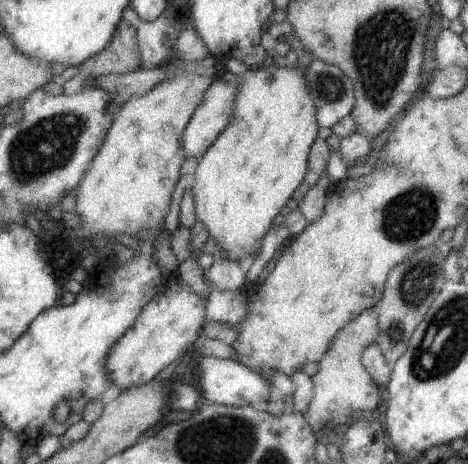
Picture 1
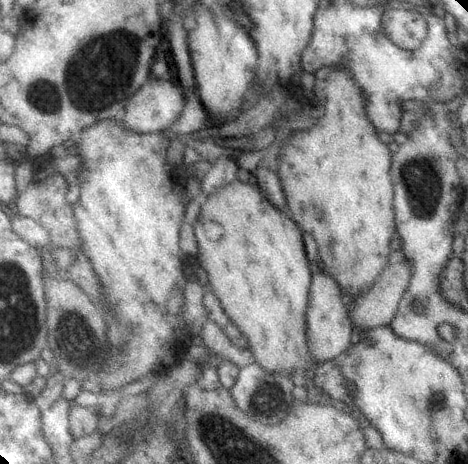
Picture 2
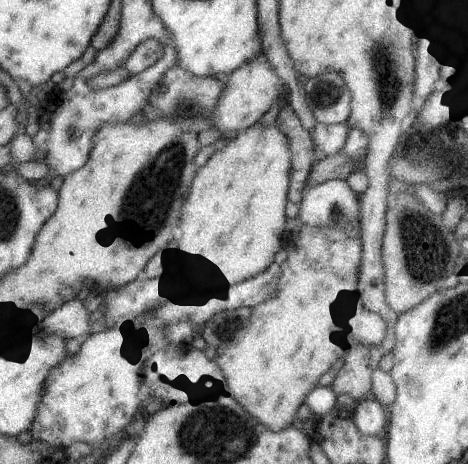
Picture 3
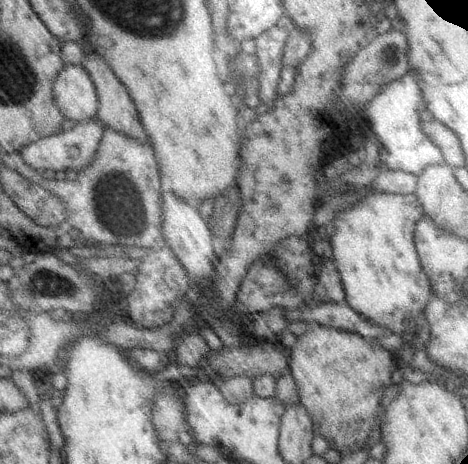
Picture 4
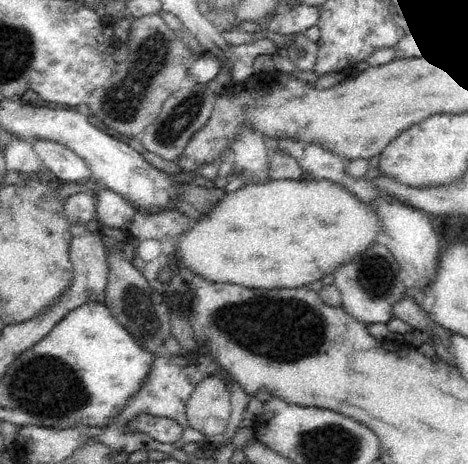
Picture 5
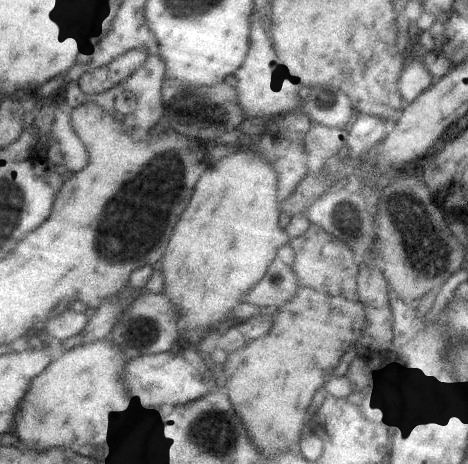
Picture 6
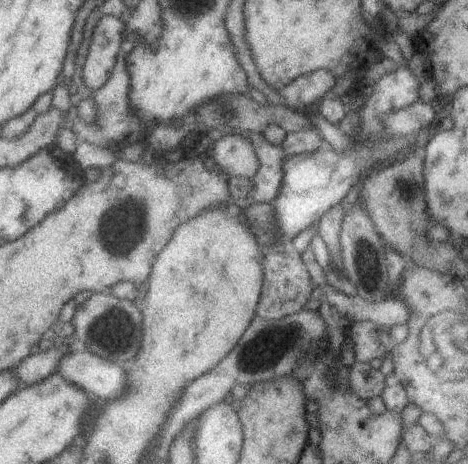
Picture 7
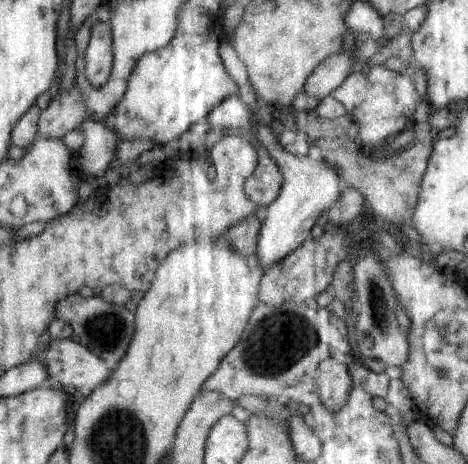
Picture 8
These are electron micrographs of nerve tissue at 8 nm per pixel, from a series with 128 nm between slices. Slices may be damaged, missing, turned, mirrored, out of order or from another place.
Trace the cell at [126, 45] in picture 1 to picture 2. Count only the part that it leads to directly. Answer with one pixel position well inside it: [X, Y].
[452, 288]

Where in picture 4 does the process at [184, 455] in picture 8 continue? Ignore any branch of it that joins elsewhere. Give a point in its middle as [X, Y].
[116, 111]

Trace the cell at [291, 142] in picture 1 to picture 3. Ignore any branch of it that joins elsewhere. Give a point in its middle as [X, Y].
[233, 223]

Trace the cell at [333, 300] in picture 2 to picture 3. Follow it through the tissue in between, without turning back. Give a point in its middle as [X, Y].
[250, 92]

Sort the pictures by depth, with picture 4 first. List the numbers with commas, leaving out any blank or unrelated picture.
4, 8, 7, 5, 6, 3, 2, 1

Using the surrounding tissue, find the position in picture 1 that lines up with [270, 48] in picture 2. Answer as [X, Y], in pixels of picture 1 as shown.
[80, 339]

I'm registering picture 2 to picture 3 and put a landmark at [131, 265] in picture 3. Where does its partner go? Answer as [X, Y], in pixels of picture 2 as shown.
[285, 137]

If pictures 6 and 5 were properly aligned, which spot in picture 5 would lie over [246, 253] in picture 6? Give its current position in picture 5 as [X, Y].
[246, 211]

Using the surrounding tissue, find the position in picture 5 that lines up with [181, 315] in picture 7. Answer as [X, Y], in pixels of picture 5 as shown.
[332, 236]

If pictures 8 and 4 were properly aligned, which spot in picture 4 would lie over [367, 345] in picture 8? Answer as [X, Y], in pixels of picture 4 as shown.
[62, 262]

